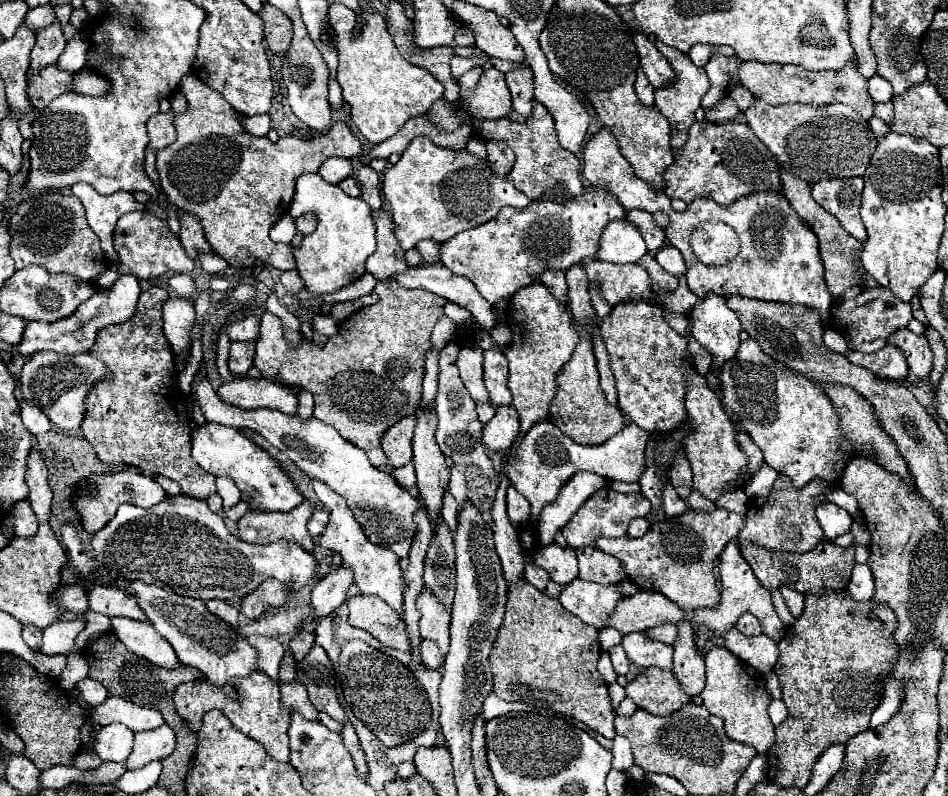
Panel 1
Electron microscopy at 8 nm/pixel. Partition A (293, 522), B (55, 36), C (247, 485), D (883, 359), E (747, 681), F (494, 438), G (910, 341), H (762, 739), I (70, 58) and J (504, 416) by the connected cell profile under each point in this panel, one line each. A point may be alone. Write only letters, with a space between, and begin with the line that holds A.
A
B
C
D
E H
F J
G
I

